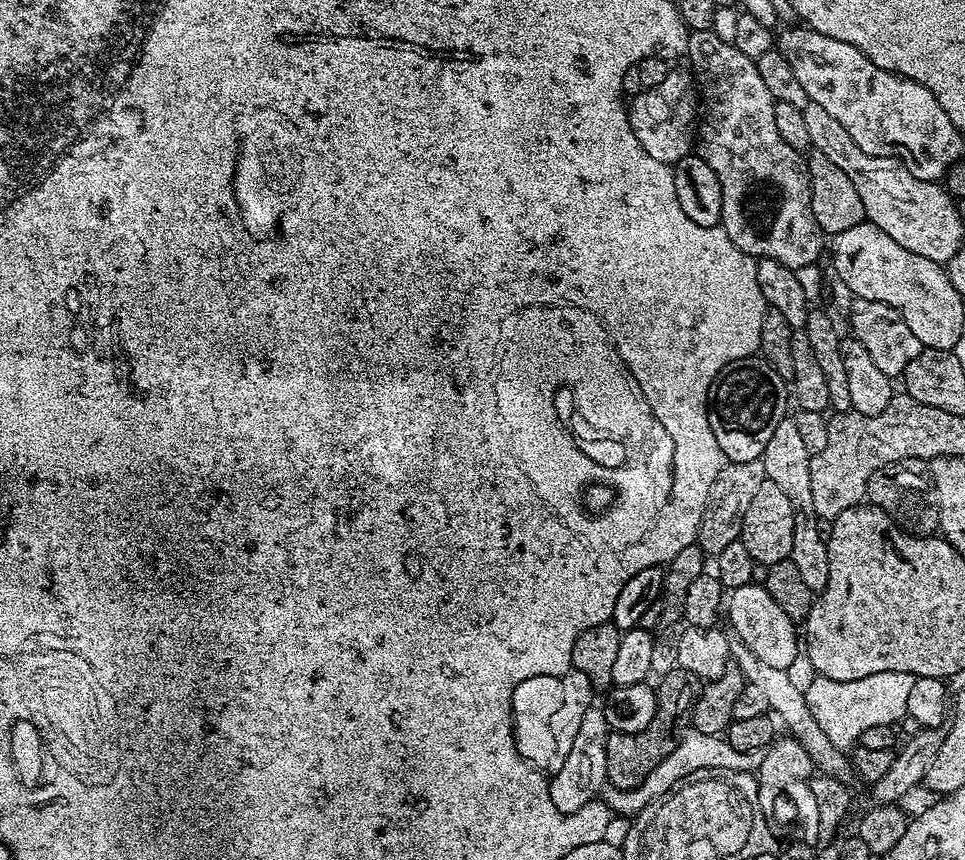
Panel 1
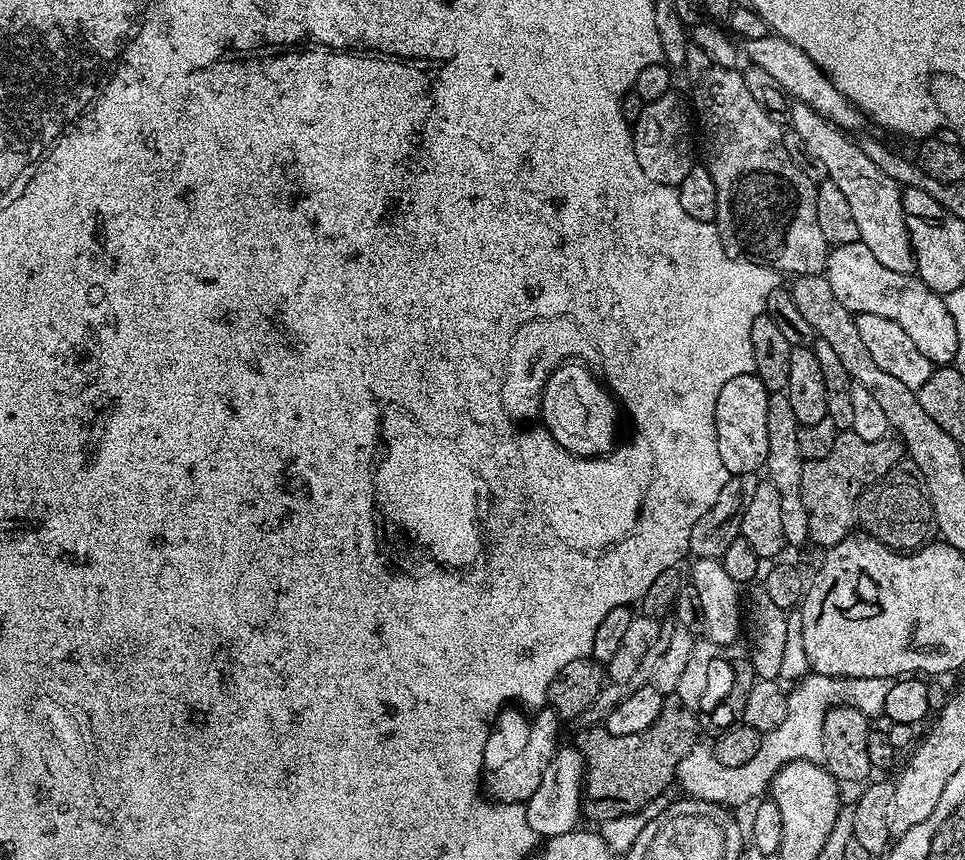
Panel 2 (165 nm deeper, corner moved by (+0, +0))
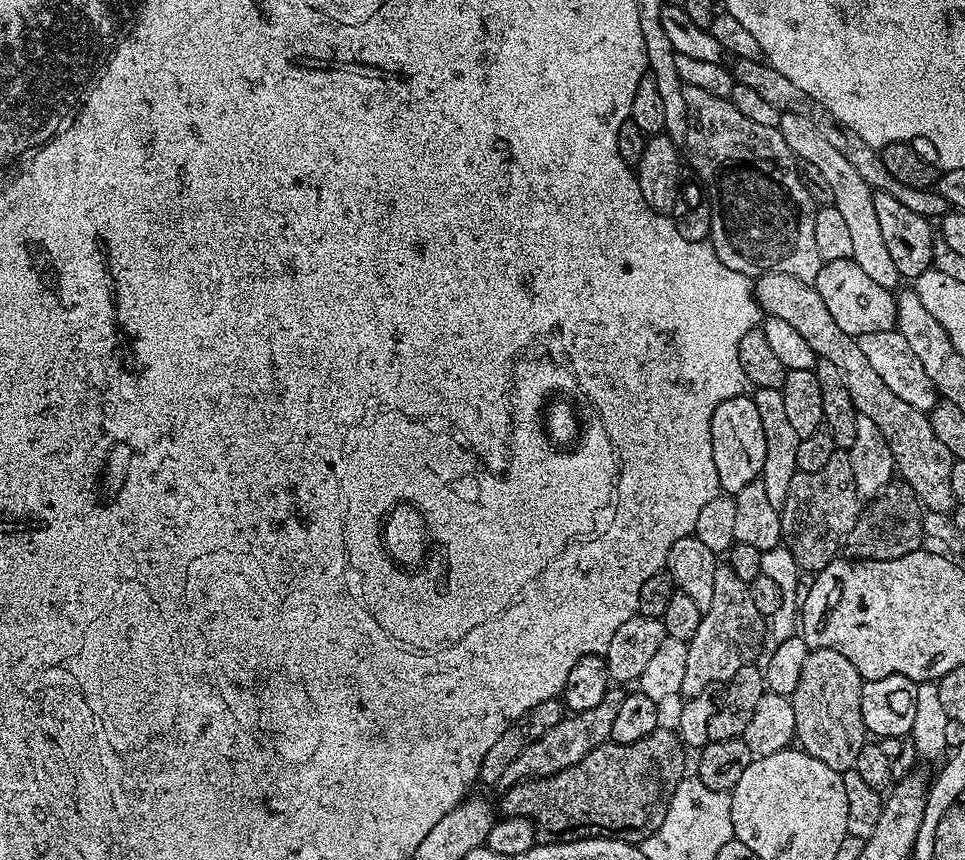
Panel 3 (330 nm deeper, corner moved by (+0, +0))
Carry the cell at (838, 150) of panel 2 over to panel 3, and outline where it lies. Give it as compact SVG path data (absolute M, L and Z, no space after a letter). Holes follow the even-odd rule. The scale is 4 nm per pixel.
M785 112L781 115L778 125L782 138L786 138L786 146L790 146L793 156L797 161L814 166L817 177L828 187L828 192L832 195L831 203L842 214L842 219L846 221L850 230L852 248L854 254L852 261L878 286L886 286L895 289L896 283L901 283L902 277L898 274L898 266L894 266L894 261L890 258L890 250L886 250L886 241L882 239L882 230L878 230L878 214L874 214L873 188L866 182L866 178L858 175L858 170L822 138L822 134L814 126L809 117L793 112Z

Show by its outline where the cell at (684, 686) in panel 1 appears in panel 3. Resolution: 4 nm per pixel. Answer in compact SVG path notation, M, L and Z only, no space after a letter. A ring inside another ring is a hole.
M667 726L655 728L646 738L638 738L638 742L629 744L613 744L611 742L598 746L598 750L590 750L582 762L570 766L545 780L521 780L513 788L503 789L504 797L500 800L499 811L508 818L527 818L536 825L541 833L549 832L552 838L583 840L585 836L609 836L618 841L639 843L639 837L651 831L666 814L640 814L646 808L654 808L654 796L646 790L654 786L658 776L676 776L682 780L686 776L684 769L685 749L680 743L679 735Z

